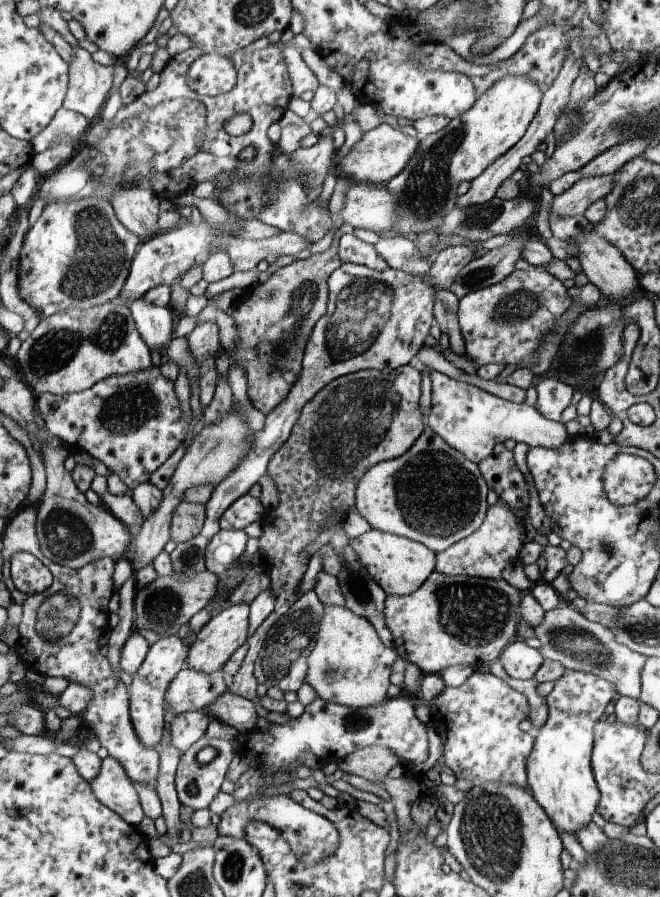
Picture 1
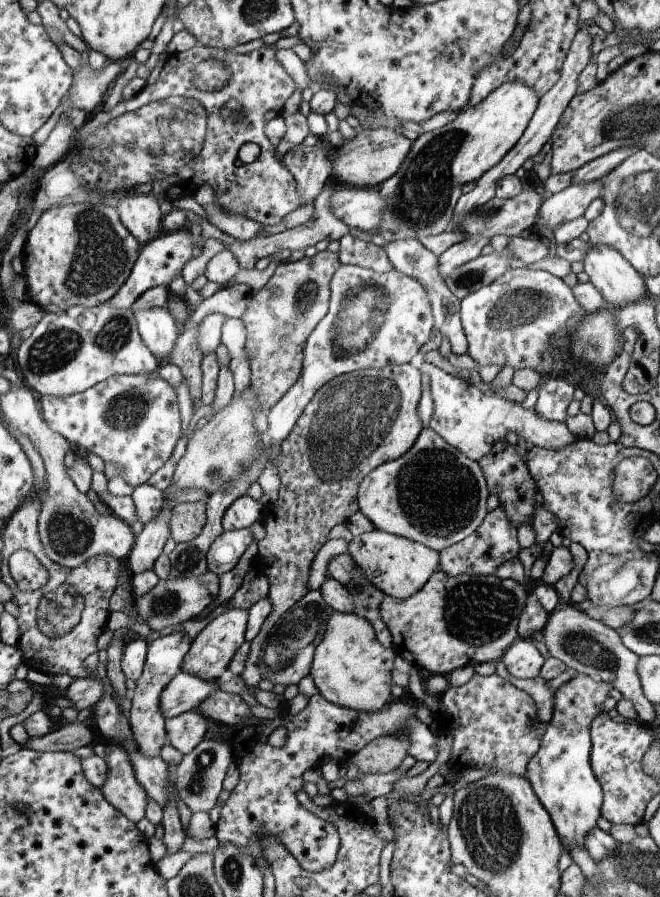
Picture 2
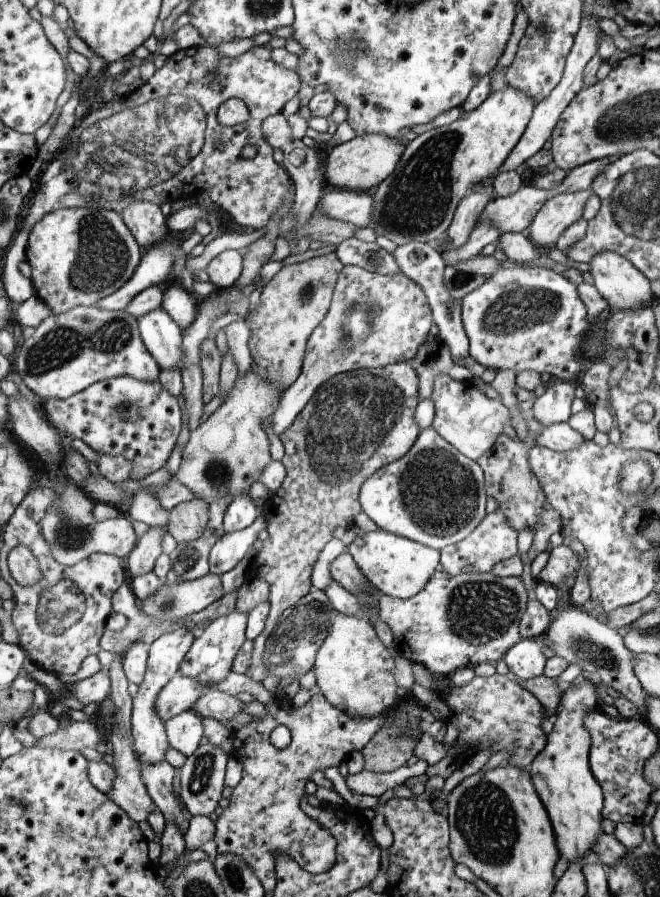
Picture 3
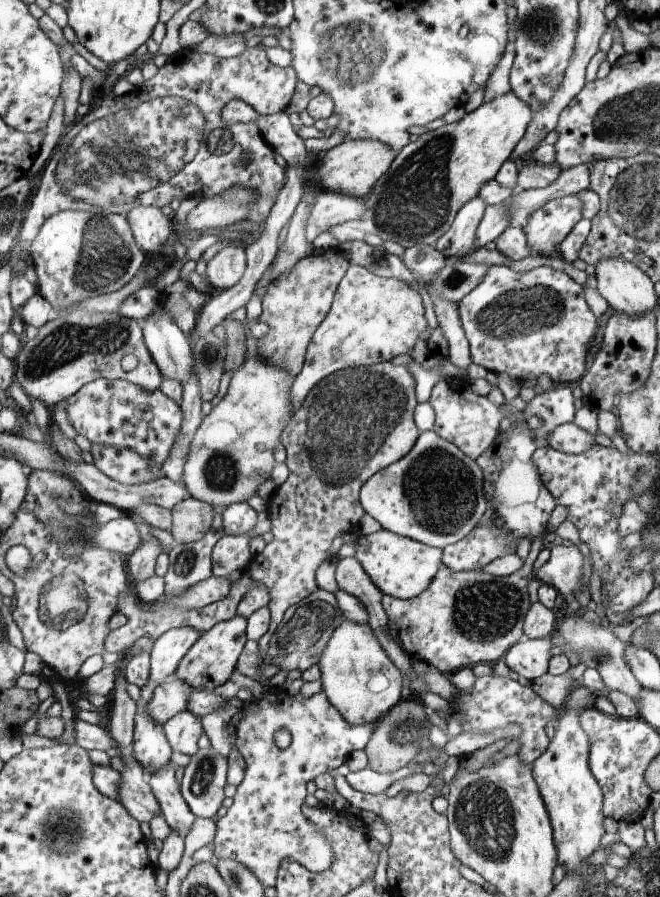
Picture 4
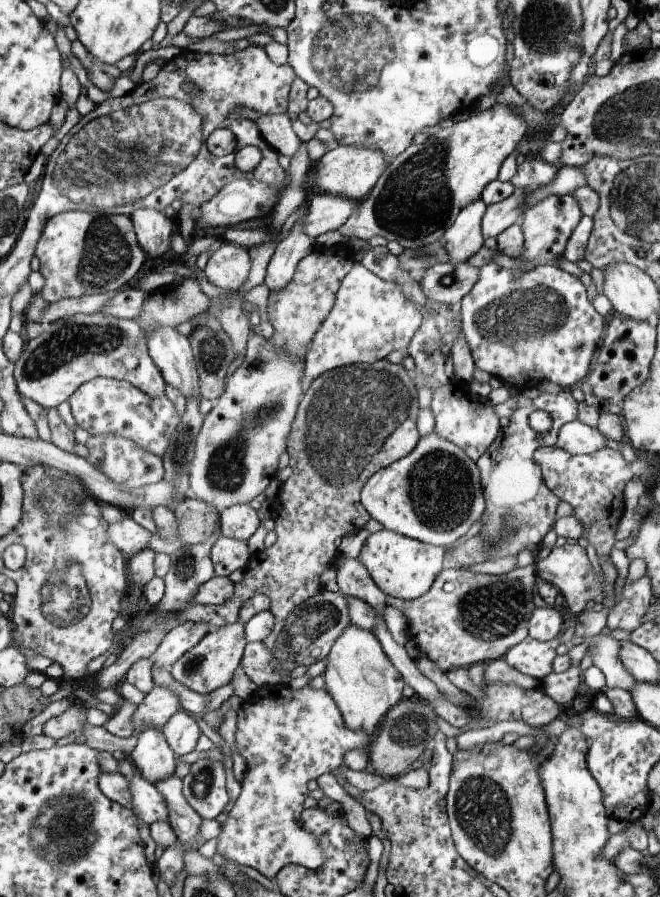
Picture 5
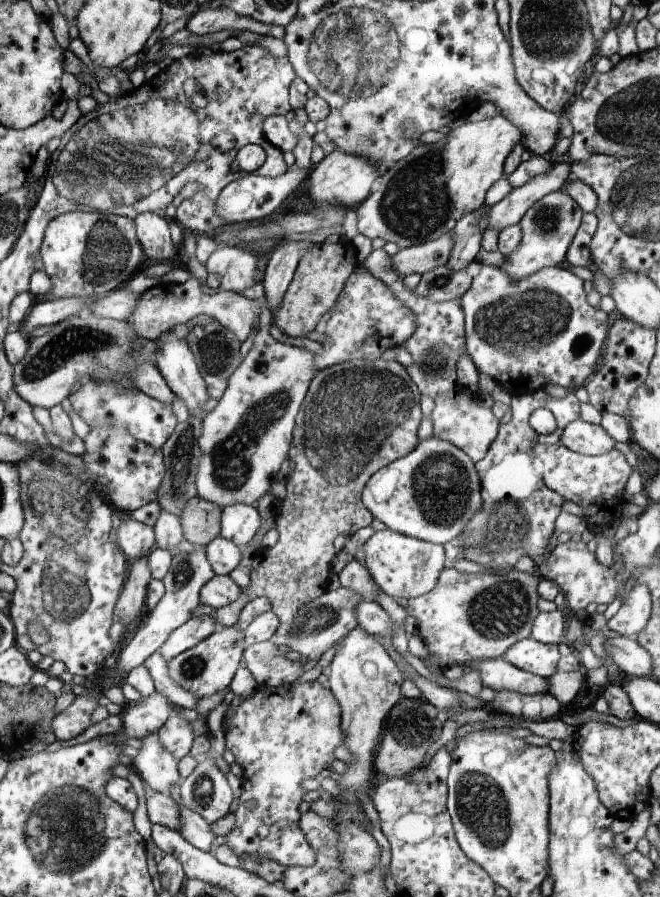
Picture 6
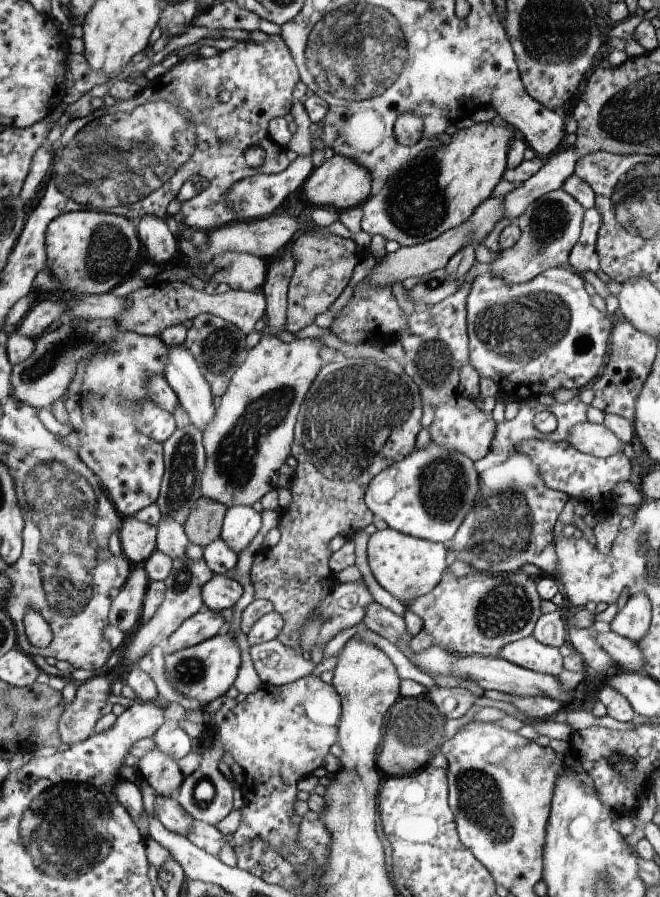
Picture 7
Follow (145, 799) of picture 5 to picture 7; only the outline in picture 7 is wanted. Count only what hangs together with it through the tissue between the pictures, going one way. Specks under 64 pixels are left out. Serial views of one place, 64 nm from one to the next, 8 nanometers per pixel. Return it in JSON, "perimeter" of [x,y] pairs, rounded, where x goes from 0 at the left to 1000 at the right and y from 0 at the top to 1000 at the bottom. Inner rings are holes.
{"perimeter":[[[267,889],[236,890],[235,910],[261,928],[283,933],[292,920],[292,910],[276,901]]]}

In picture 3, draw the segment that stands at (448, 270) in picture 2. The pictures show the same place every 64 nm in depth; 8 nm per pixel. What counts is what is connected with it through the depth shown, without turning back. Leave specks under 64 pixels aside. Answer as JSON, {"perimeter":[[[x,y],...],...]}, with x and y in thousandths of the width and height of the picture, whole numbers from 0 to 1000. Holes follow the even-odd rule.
{"perimeter":[[[733,245],[730,252],[723,252],[720,256],[715,256],[712,265],[703,274],[694,274],[694,276],[685,276],[685,279],[670,282],[670,290],[673,290],[674,297],[679,297],[721,288],[735,274],[752,272],[758,263],[758,259],[739,245]]]}

